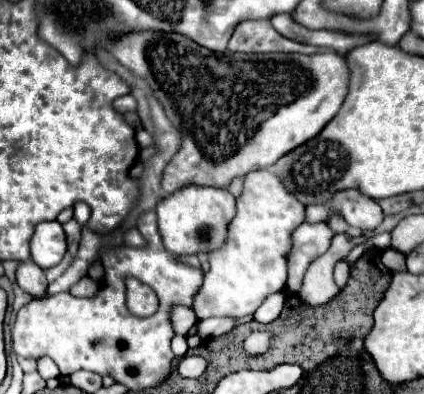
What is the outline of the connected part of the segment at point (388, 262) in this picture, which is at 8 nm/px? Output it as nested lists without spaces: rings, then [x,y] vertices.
[[[386,249],[384,253],[382,253],[382,263],[390,269],[390,271],[402,271],[402,269],[406,269],[406,265],[404,265],[404,255],[400,253],[400,251],[396,251],[396,249]]]

